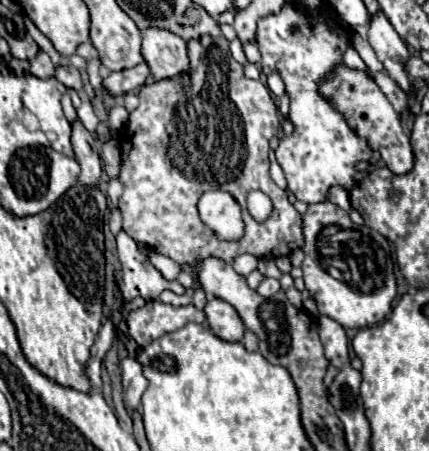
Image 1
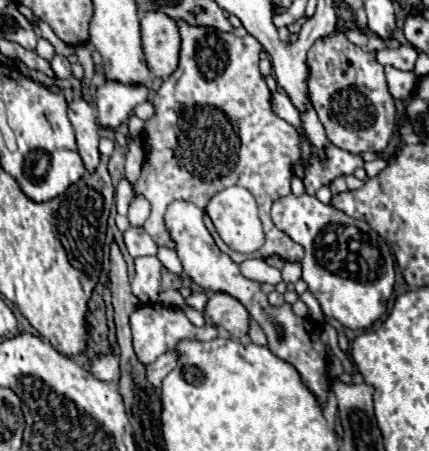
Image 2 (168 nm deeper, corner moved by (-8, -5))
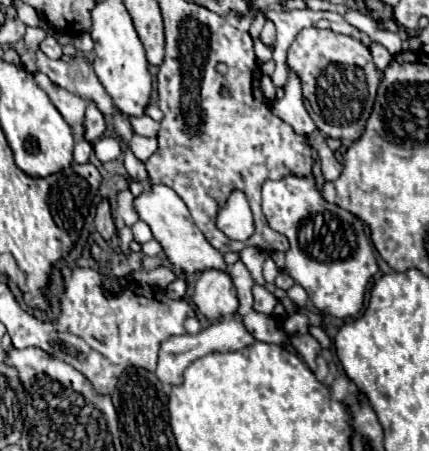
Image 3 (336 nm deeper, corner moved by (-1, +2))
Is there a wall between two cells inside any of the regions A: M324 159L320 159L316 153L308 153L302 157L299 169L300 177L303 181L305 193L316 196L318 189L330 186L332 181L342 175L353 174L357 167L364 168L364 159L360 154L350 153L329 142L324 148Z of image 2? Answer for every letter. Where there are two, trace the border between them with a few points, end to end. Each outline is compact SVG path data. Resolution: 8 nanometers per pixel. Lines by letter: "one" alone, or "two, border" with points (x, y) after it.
A: one

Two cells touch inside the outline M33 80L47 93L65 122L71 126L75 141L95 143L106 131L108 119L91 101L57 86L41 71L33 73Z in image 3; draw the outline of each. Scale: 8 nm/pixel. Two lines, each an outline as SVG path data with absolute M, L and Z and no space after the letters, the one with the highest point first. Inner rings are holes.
M41 71L33 73L33 80L39 88L47 93L47 96L53 102L55 108L59 110L65 122L71 126L75 141L84 140L83 121L89 101L57 86Z
M89 101L88 104L83 121L83 138L89 144L92 144L104 134L109 120L105 118L93 102Z

